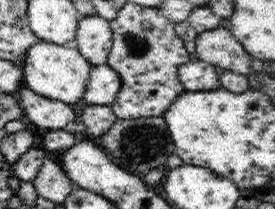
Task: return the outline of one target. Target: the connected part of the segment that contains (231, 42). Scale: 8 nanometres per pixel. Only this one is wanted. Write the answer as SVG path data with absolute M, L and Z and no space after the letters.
M219 27L198 32L194 42L195 59L246 76L252 73L251 56L228 28Z

